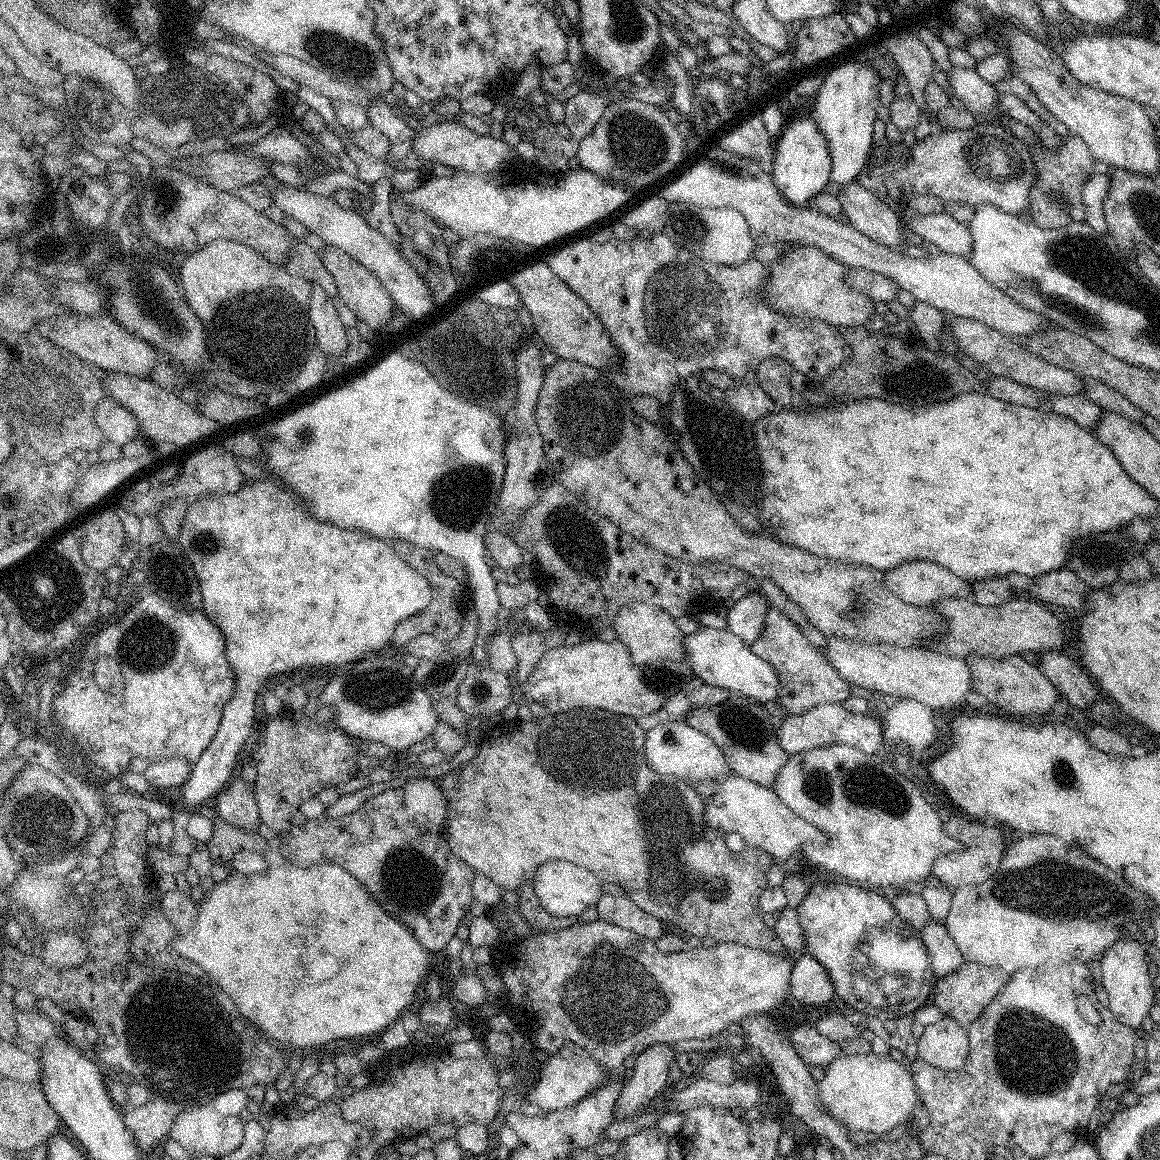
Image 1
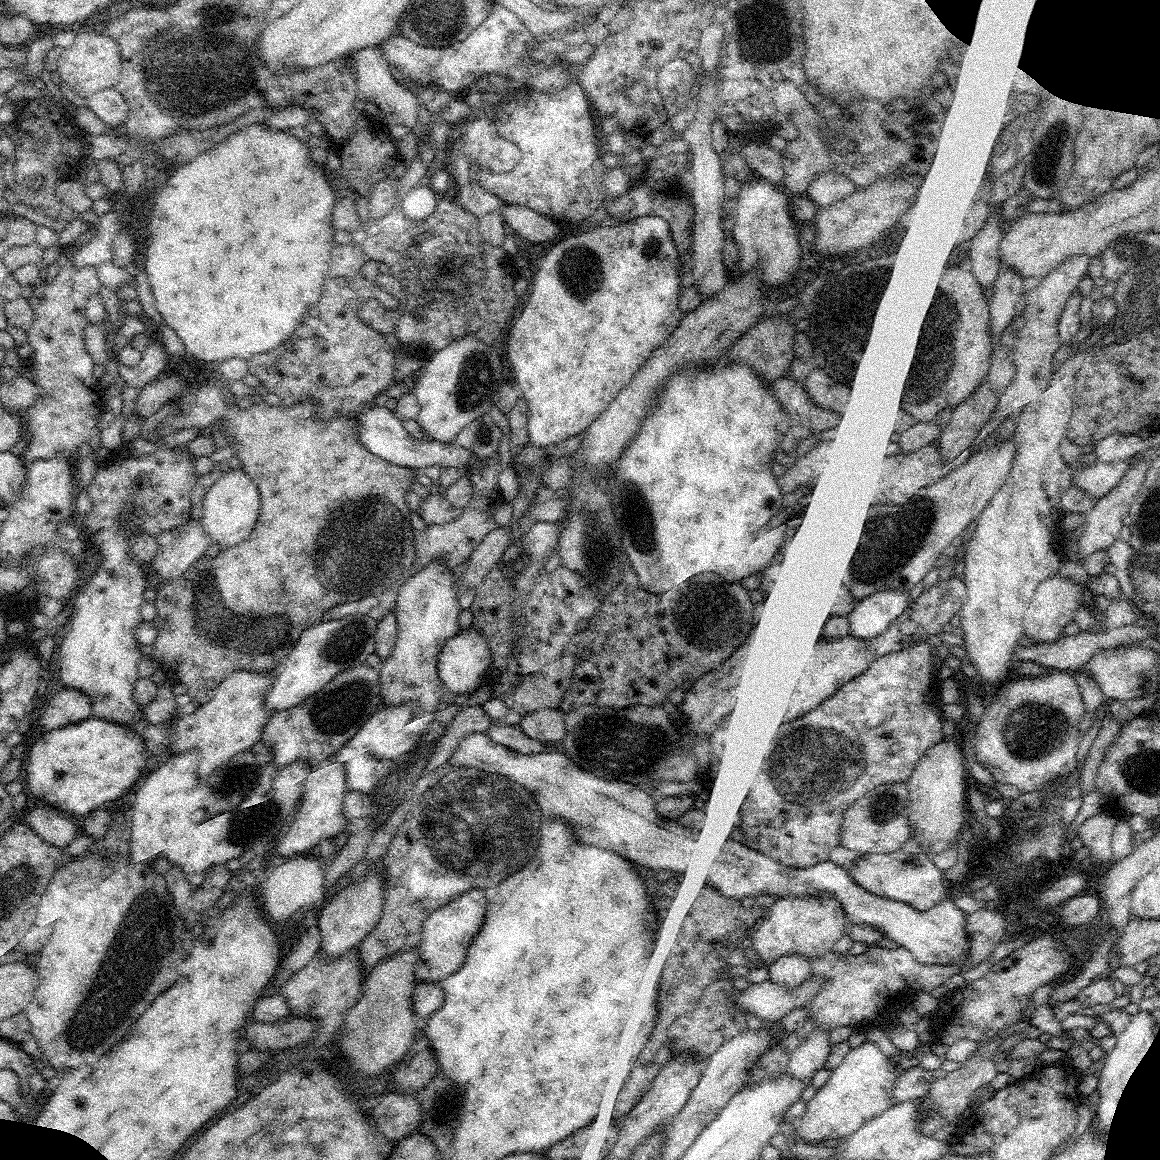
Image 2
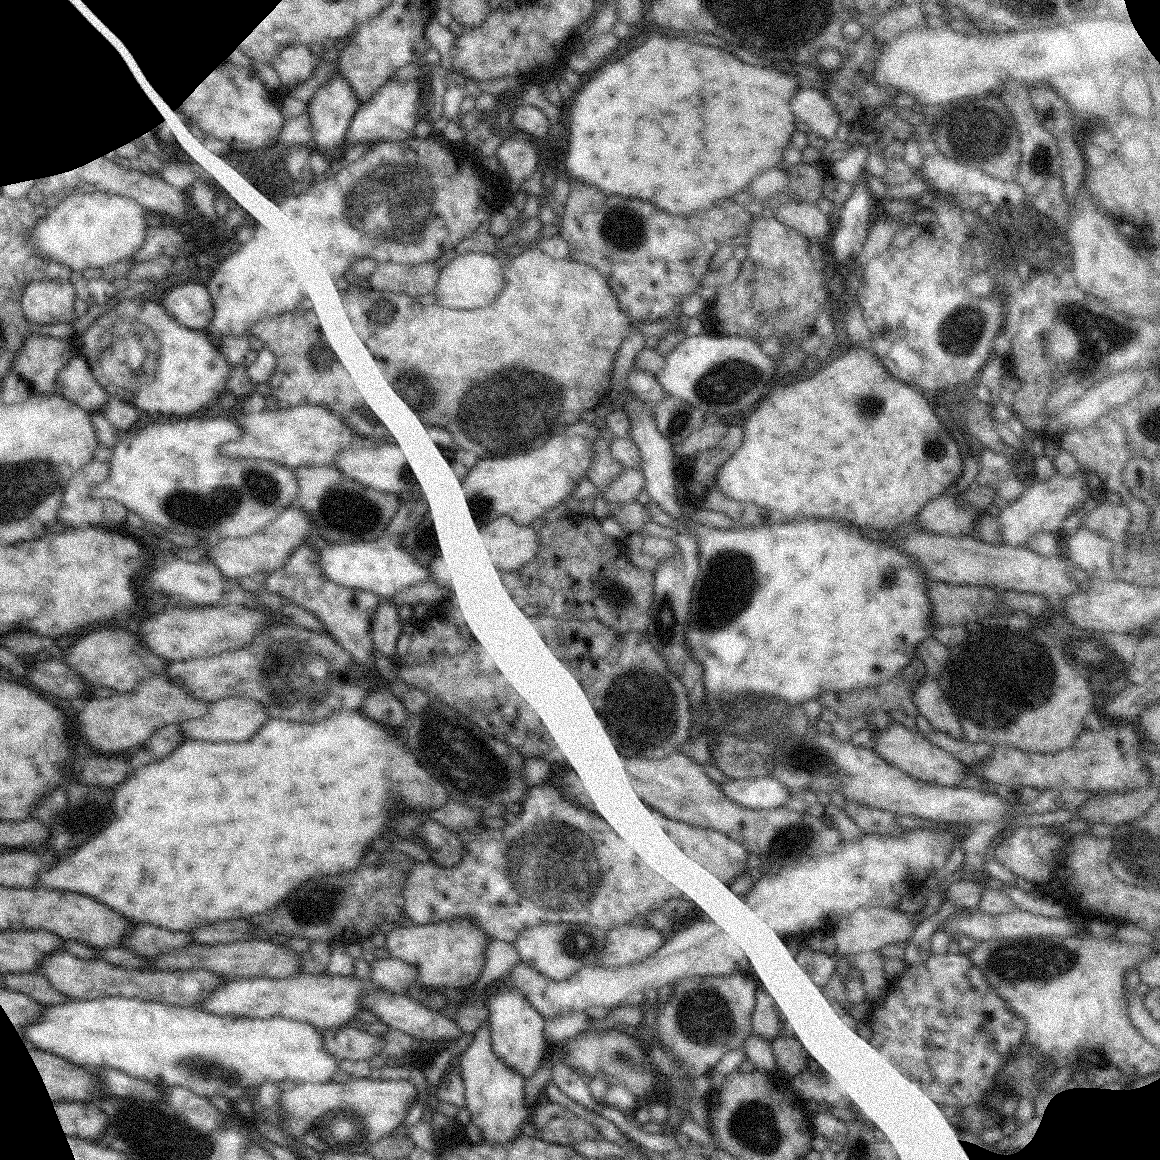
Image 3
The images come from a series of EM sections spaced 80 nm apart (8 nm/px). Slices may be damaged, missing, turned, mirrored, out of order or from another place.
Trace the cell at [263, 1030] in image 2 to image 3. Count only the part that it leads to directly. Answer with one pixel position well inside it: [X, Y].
[56, 676]

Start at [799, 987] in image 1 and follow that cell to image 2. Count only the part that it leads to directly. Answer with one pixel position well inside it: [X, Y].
[69, 706]

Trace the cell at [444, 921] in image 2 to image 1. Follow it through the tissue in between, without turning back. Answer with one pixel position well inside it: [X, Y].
[920, 583]

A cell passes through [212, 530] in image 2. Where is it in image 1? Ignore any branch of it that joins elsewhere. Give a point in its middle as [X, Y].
[564, 890]

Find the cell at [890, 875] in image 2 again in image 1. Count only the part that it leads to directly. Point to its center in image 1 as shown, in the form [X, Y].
[801, 166]

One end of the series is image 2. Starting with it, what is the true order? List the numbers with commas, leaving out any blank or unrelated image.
2, 3, 1

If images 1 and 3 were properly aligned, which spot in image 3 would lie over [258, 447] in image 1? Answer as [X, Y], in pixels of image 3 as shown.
[925, 552]

